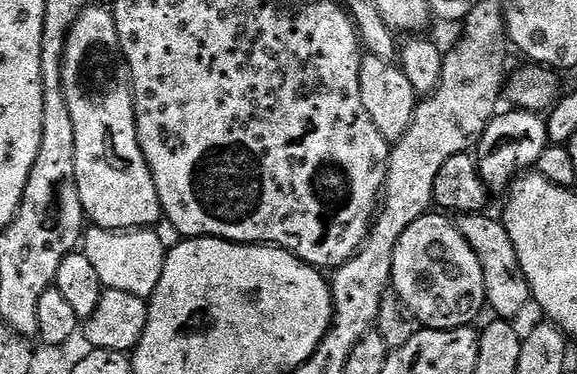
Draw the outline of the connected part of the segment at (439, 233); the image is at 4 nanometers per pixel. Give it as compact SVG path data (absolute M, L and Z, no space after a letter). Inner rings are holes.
M427 213L412 221L404 229L392 261L394 292L412 309L423 328L441 331L471 326L486 307L484 269L472 253L472 245L459 233L457 222L449 223L445 218L449 219L442 213Z

